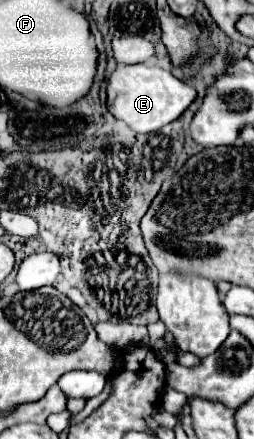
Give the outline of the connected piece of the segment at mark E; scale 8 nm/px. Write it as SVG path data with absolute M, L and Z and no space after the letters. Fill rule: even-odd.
M144 64L118 66L108 78L108 112L126 122L134 132L148 134L176 120L196 98L196 90L186 82L172 76L168 70Z

